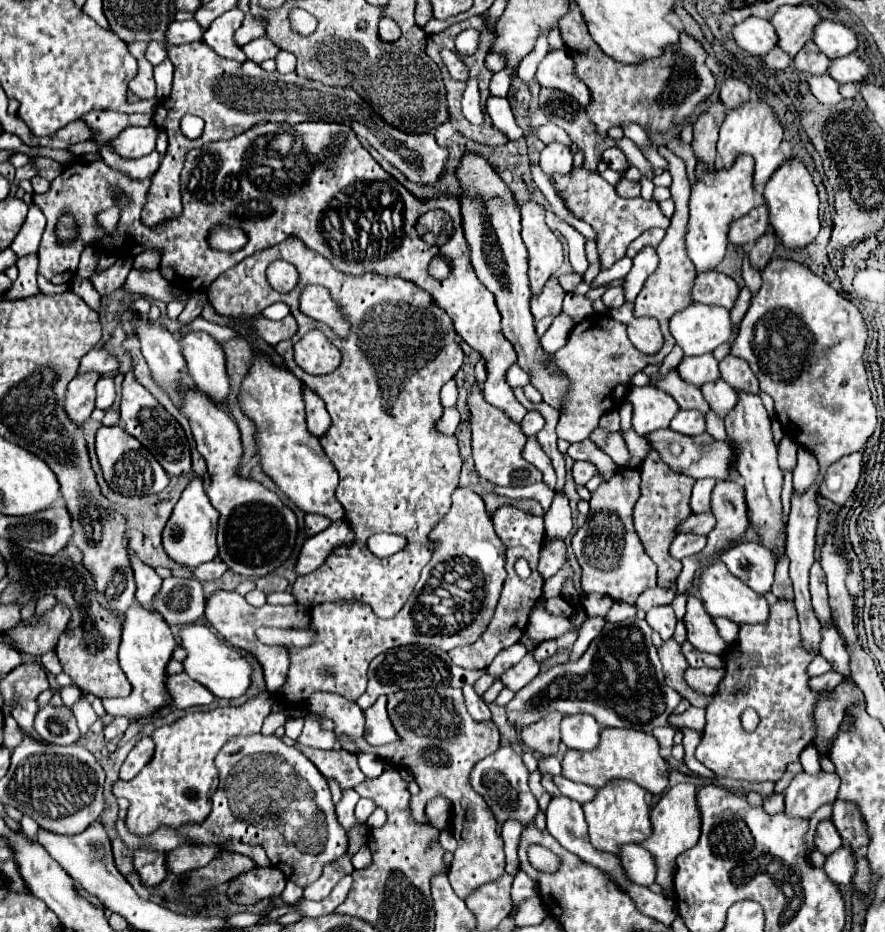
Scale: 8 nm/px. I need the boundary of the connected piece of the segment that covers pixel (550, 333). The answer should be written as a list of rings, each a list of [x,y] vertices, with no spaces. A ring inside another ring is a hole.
[[[560,315],[554,319],[554,323],[550,325],[550,329],[540,337],[540,345],[546,353],[554,353],[558,351],[560,347],[566,345],[566,339],[570,335],[574,327],[574,321],[568,319],[568,315]]]

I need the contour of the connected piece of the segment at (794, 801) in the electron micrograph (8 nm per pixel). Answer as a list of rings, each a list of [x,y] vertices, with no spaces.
[[[820,771],[818,775],[800,773],[784,791],[786,815],[810,819],[818,807],[836,801],[838,787],[840,787],[838,775],[824,771]]]

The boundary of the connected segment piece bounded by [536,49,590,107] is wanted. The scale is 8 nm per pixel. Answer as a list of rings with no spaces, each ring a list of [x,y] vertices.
[[[566,49],[548,53],[536,71],[536,81],[550,89],[560,89],[568,95],[572,95],[582,107],[590,101],[590,91],[584,87],[584,83],[572,73],[572,59],[568,57]]]

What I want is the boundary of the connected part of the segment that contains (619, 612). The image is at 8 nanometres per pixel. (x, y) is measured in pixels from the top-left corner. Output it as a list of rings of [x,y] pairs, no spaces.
[[[616,601],[614,607],[610,609],[610,613],[608,613],[606,619],[608,619],[610,623],[622,623],[622,621],[634,617],[634,615],[636,615],[636,607],[634,607],[634,605],[628,605],[628,603]]]

